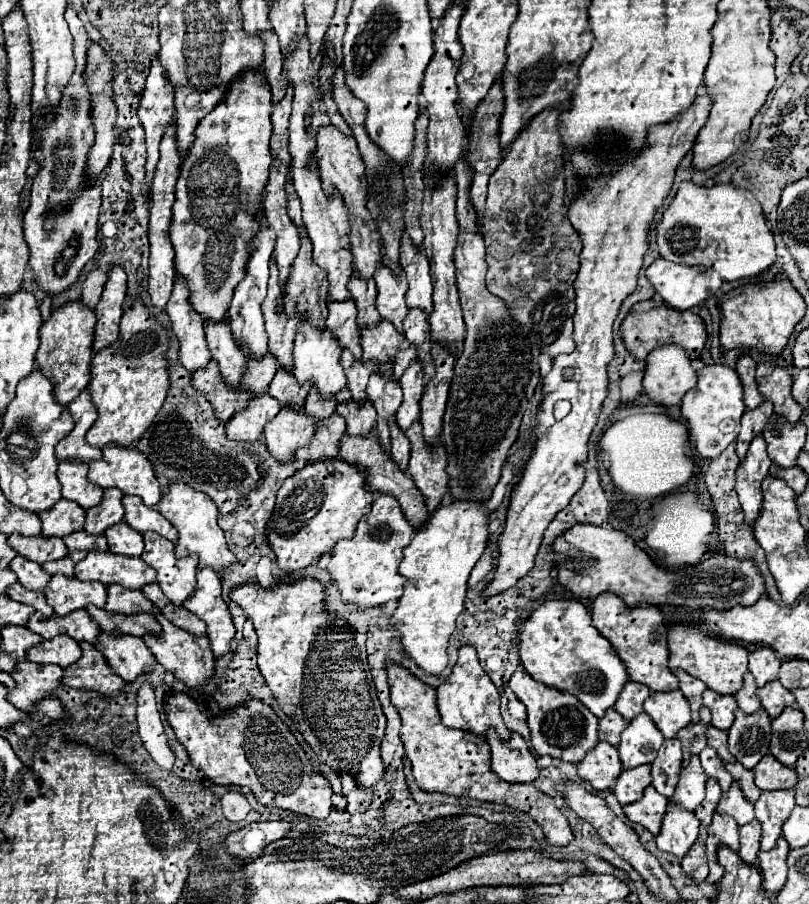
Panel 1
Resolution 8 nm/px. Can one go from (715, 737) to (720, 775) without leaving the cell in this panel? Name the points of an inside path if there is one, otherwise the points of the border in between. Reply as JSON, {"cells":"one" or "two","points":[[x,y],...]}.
{"cells":"two","points":[[707,746],[713,747],[716,750],[716,753],[718,753],[720,759],[722,760],[722,763],[725,766]]}

